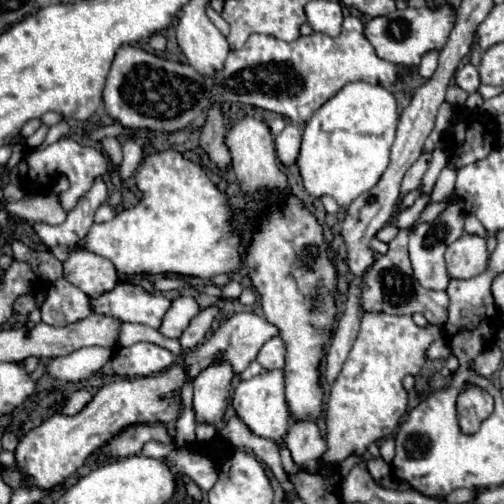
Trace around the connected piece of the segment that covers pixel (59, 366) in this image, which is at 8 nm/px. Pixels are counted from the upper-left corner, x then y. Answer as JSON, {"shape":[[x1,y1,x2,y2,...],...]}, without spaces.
{"shape":[[80,348,68,356,54,358,48,366,48,374,66,380,66,382,80,382,96,374,112,356,110,348]]}

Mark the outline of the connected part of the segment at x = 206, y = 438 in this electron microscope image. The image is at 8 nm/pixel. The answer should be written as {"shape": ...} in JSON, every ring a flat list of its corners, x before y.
{"shape":[[198,424,196,426,196,442,198,444,208,444,216,438,216,428,210,424]]}

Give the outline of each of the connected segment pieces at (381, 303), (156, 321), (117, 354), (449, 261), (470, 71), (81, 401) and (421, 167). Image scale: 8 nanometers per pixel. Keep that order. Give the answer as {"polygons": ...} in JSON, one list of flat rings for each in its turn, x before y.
{"polygons":[[[400,230,400,234,388,244,388,254,378,256,372,268,364,274,364,294,362,294,362,306,366,312,386,312,386,314,424,314,428,324,442,326,448,318,448,294,446,292,434,292,420,286,420,282,414,278,410,258,408,258,408,230]],[[120,282,112,292,92,300,92,306,98,314,116,316,122,322,136,322,158,330,172,302,162,294,146,292,140,286]],[[134,344,130,348,118,346,114,350,112,368,118,376,152,376,164,372,174,364,174,356,156,344]],[[464,234,446,250,446,266,450,278,474,278,488,268,486,238]],[[472,64,460,66,460,68,456,70,456,74,454,74,454,82,456,82,462,90,466,90,468,94,476,92,478,86,480,86,480,76,478,76,476,66,472,66]],[[76,390,76,392,72,392,72,394,68,396,68,400,62,404,62,408,60,408,58,412,64,414,64,416,74,416,74,414,78,414,90,400,92,400,92,396,90,396,88,390]],[[422,154,416,164,412,164,408,168,408,172,404,174,404,180,402,180,402,186,400,186,400,200,410,192,410,190,416,190,420,186,420,180,428,168,428,162,430,162,430,154]]]}

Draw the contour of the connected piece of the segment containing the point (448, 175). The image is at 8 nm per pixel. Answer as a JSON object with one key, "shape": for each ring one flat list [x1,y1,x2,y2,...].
{"shape":[[444,168,436,180,436,186,430,194,430,200,428,204,433,202,442,202,452,190,454,190,454,178,456,178,456,172,452,168]]}

